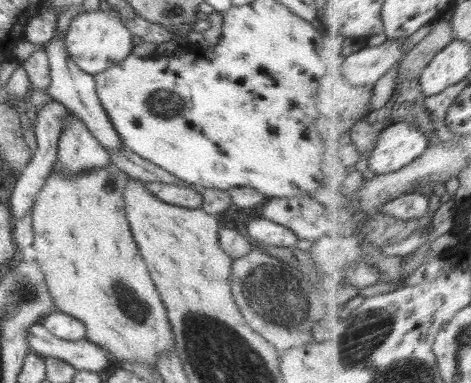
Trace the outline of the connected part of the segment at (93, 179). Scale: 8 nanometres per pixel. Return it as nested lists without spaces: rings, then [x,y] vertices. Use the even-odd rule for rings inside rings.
[[[57,161],[51,169],[49,177],[45,180],[43,187],[39,190],[36,200],[33,203],[32,228],[34,231],[33,247],[36,251],[35,261],[39,264],[39,267],[44,273],[44,280],[46,281],[49,293],[53,298],[55,309],[59,312],[66,313],[71,317],[77,318],[83,323],[84,328],[87,330],[86,339],[96,343],[100,348],[107,350],[110,357],[119,361],[119,363],[146,363],[156,364],[156,359],[167,352],[174,349],[173,345],[173,333],[171,333],[171,325],[167,321],[167,311],[165,311],[164,303],[161,296],[149,275],[147,266],[143,261],[142,255],[137,247],[136,241],[133,239],[131,228],[125,216],[124,209],[124,187],[126,181],[130,177],[122,172],[113,162],[108,166],[92,169],[86,172],[79,172],[71,174],[70,176],[64,176],[59,170]]]

